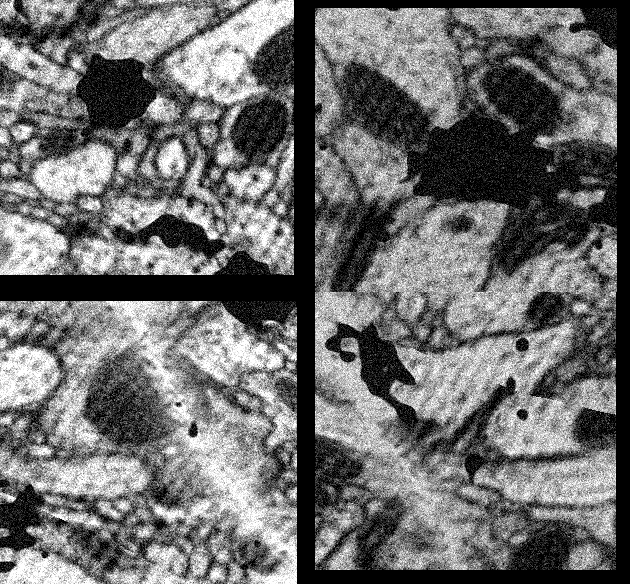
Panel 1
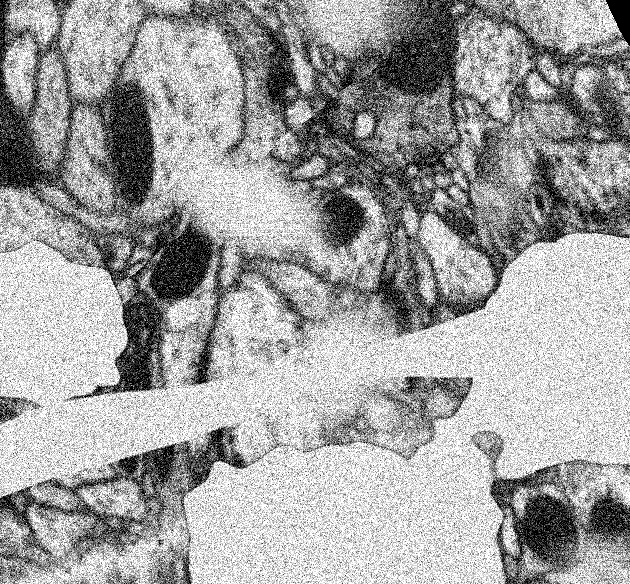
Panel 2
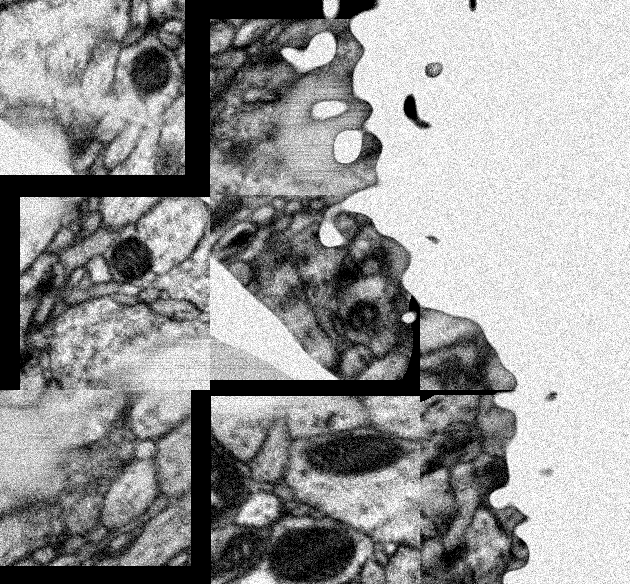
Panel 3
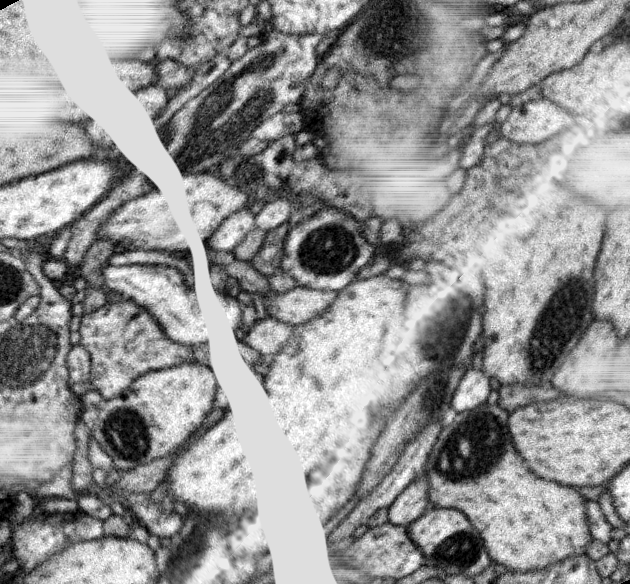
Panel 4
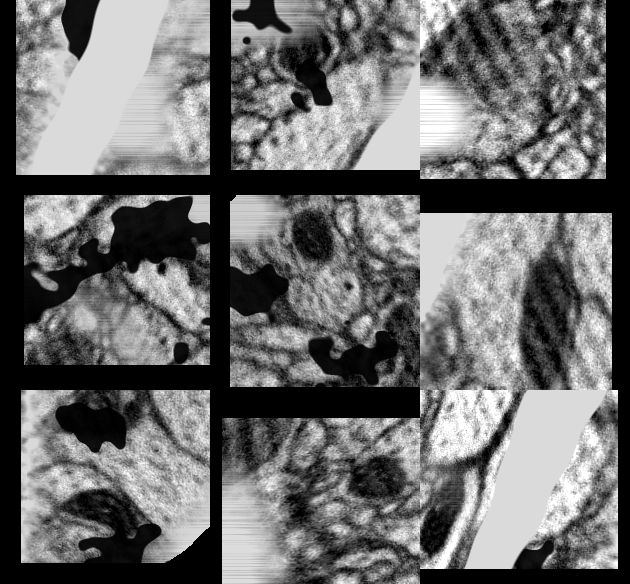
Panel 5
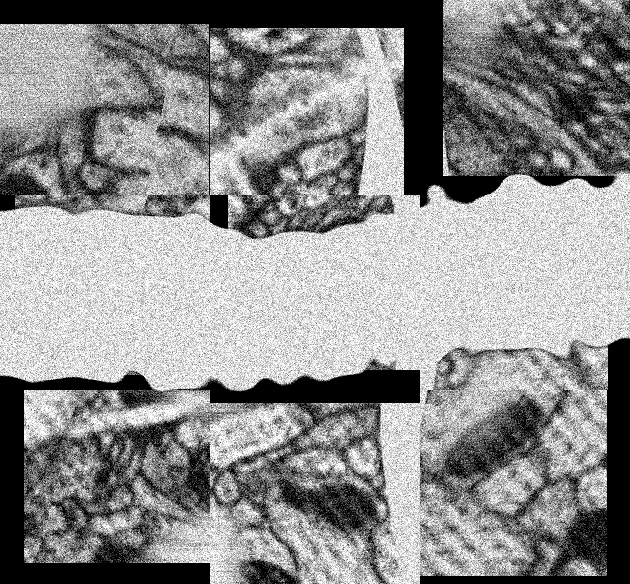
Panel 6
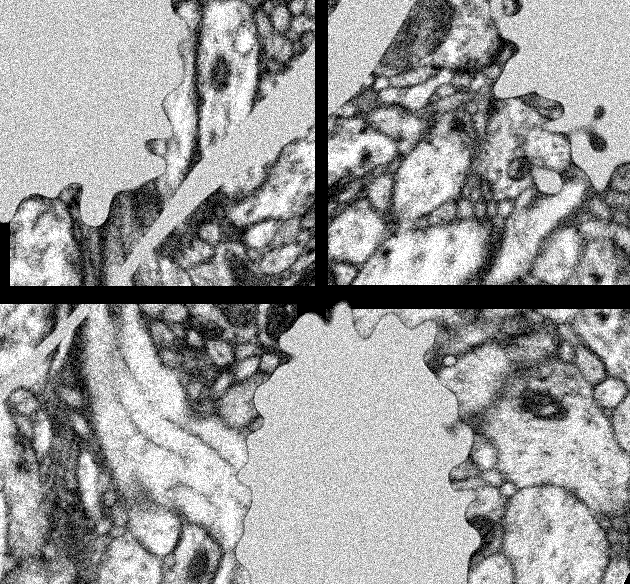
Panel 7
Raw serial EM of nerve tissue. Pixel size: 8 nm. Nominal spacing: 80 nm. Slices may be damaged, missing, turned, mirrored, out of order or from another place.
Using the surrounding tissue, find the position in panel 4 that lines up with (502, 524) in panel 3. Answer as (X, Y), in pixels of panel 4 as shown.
(418, 536)

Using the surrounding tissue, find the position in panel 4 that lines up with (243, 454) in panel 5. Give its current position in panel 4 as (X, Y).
(31, 366)

